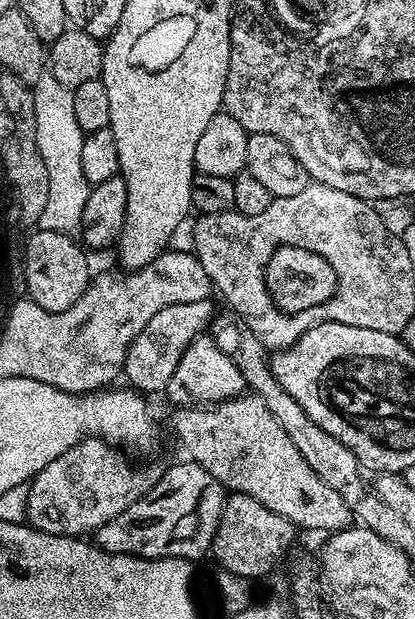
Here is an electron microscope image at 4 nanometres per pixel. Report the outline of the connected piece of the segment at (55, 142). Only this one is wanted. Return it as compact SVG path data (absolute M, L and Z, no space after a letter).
M46 73L39 77L37 83L32 84L32 89L35 97L35 141L39 145L43 165L47 165L49 186L47 209L43 209L36 226L42 231L73 235L83 221L83 209L87 205L91 186L83 174L79 157L87 133L79 129L79 121L75 118L75 101L71 88Z

